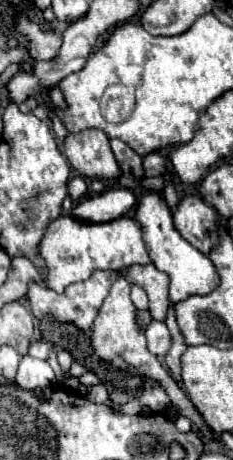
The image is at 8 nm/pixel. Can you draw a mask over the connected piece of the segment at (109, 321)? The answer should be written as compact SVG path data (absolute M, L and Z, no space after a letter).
M119 277L113 285L111 285L111 291L107 295L107 299L103 301L101 309L99 309L99 315L97 315L97 321L93 321L93 327L91 327L91 343L93 343L93 349L95 349L95 355L109 361L113 367L117 369L127 369L129 373L135 373L135 375L143 375L143 377L151 377L155 381L159 381L167 395L171 397L171 403L179 409L181 415L189 417L197 429L201 429L203 435L209 435L213 437L213 433L209 431L209 427L203 423L201 415L197 413L197 409L193 407L193 403L189 401L187 393L177 387L177 383L171 379L171 375L163 369L163 365L157 361L157 357L147 349L147 339L145 339L145 329L137 323L137 309L135 305L131 303L129 299L129 283Z

